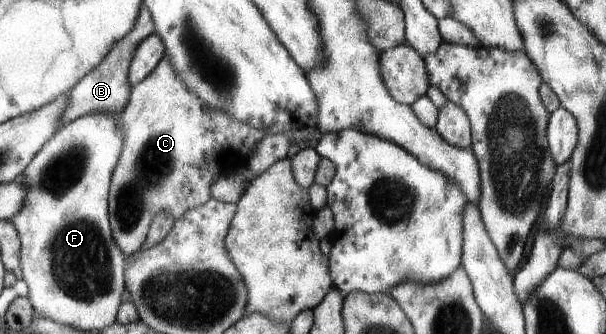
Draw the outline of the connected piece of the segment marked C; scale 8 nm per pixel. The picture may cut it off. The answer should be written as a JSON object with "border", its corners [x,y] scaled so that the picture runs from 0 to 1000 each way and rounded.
{"border":[[[277,168],[266,177],[244,234],[219,254],[213,299],[193,359],[203,380],[206,422],[201,464],[182,530],[178,629],[186,713],[208,772],[241,728],[249,665],[261,641],[276,635],[290,662],[305,635],[337,617],[348,593],[350,545],[375,506],[389,506],[393,491],[409,488],[434,410],[446,404],[439,383],[419,380],[416,371],[391,359],[376,335],[345,323],[328,284],[309,263]]]}

